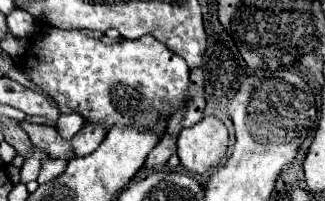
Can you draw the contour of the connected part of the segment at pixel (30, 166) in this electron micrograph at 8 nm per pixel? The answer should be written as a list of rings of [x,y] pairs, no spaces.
[[[34,150],[32,158],[28,158],[20,170],[20,182],[28,184],[30,180],[36,180],[38,172],[40,172],[40,162],[44,160],[44,152],[42,150]]]

